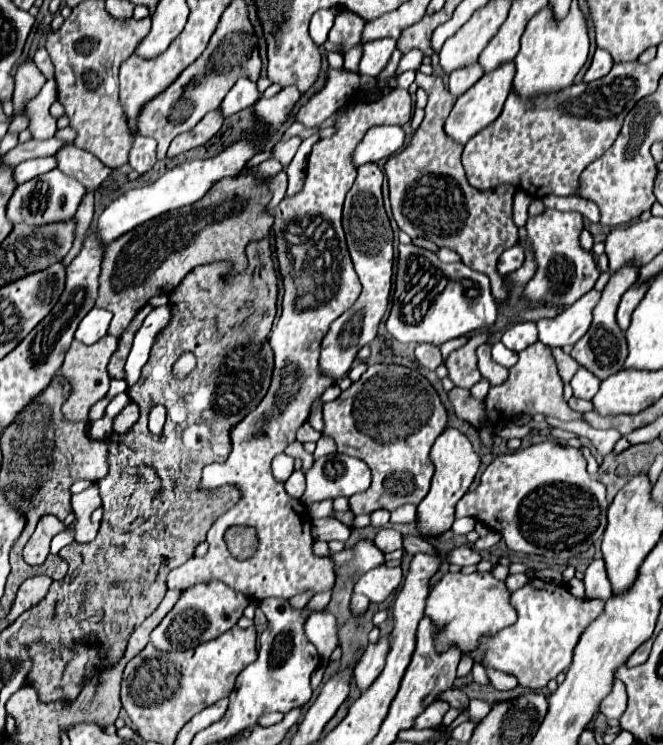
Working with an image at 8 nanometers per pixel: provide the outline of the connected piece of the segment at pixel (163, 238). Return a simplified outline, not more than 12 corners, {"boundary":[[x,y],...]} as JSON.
{"boundary":[[258,177],[216,181],[104,251],[96,305],[142,309],[270,233]]}

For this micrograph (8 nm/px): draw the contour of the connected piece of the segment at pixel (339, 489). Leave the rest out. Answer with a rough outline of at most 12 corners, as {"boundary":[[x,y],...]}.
{"boundary":[[348,455],[314,461],[302,503],[370,487],[370,469]]}

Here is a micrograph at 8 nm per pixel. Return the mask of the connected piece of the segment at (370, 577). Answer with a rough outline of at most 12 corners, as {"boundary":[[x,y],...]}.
{"boundary":[[386,563],[364,573],[354,593],[382,603],[402,581]]}

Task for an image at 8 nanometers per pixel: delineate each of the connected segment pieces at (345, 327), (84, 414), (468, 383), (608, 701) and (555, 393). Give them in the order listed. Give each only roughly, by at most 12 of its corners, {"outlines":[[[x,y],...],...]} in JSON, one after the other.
{"outlines":[[[362,165],[344,201],[358,301],[322,339],[334,383],[390,305],[394,233],[384,173]],[[116,337],[72,341],[60,369],[72,385],[62,405],[68,421],[88,423],[108,393]],[[490,331],[476,333],[464,347],[448,355],[444,364],[456,387],[478,383],[474,351]],[[615,679],[614,689],[600,703],[608,719],[626,711],[626,687]],[[538,341],[490,387],[486,423],[544,413],[580,419]]]}

